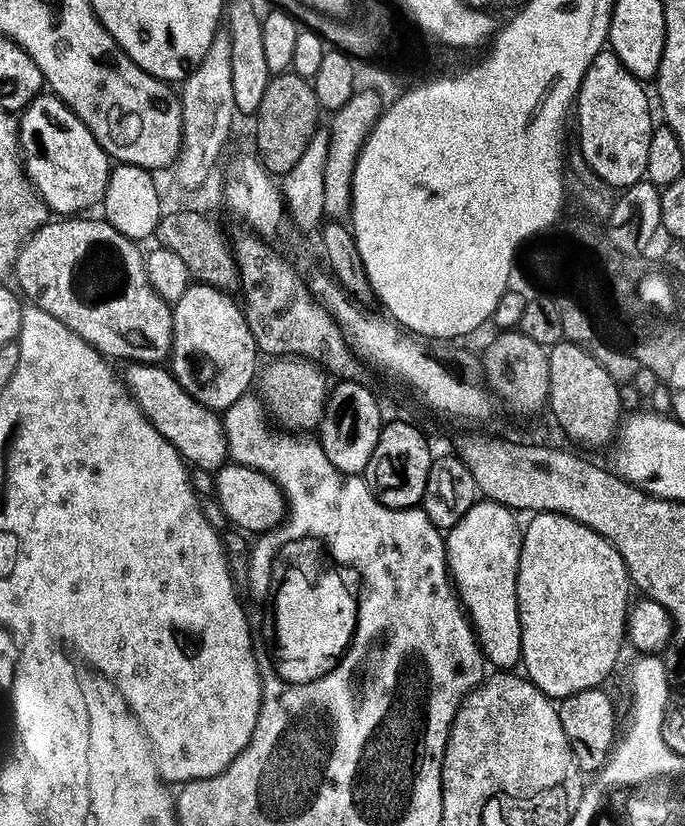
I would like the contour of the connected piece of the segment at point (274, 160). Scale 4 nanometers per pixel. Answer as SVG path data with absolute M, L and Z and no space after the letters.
M281 73L273 77L254 118L257 155L264 168L276 178L283 178L296 168L320 130L318 124L322 109L313 85L294 73Z

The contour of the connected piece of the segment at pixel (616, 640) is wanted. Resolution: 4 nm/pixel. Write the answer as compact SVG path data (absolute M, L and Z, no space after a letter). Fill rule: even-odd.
M542 513L533 515L532 520L522 532L520 546L520 573L518 574L518 606L520 607L520 625L522 625L522 668L527 679L541 694L547 696L553 702L569 700L574 694L582 694L586 690L604 688L607 680L616 672L620 664L620 655L626 649L626 635L628 633L628 614L633 603L632 592L634 585L631 576L628 575L628 567L622 558L622 554L604 536L599 536L592 528L580 525L570 517L560 516L558 513Z

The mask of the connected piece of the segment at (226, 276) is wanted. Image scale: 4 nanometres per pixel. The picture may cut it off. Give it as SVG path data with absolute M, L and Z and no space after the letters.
M172 212L160 222L158 240L163 247L169 248L190 270L193 281L208 284L222 292L235 293L241 287L239 268L233 245L228 245L224 232L208 216L200 212Z

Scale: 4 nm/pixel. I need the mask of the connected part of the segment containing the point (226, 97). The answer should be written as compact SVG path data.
M208 55L182 85L184 145L180 147L180 157L174 165L174 173L176 172L177 186L184 192L196 192L207 186L208 179L232 136L232 123L238 120L232 61L225 57L223 60L216 55Z

